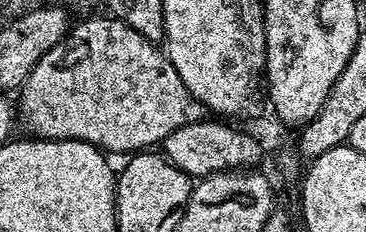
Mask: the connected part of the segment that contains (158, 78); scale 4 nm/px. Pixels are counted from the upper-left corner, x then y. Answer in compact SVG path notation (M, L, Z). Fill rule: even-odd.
M96 16L85 17L88 19L85 22L78 23L77 26L75 23L68 33L64 35L63 40L58 44L54 44L54 48L50 48L50 52L46 52L46 56L42 56L42 60L38 60L38 64L34 64L30 76L26 76L23 86L18 91L18 97L20 97L18 118L19 121L20 118L24 121L24 126L32 133L29 135L33 139L51 140L54 142L58 140L78 140L79 142L89 142L97 150L107 152L109 155L124 154L123 156L128 156L133 152L144 152L149 148L159 147L168 139L170 132L174 132L178 128L186 128L186 124L205 121L205 106L192 95L190 88L186 88L186 84L182 84L182 76L178 76L174 64L157 43L151 42L150 39L138 32L134 32L134 28L130 28L130 24L126 24L122 20L111 16L103 16L104 18L92 17Z

